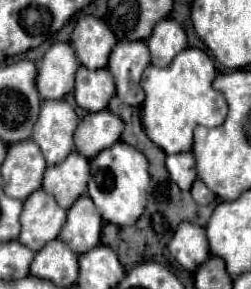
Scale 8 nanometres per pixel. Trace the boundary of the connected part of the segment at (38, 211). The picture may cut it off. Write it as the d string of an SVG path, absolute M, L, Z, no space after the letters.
M38 189L24 201L24 211L20 215L20 237L32 251L40 251L48 241L56 239L66 219L66 209L62 209L52 195Z

